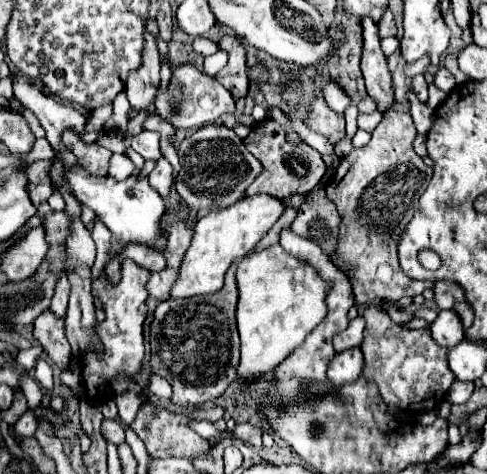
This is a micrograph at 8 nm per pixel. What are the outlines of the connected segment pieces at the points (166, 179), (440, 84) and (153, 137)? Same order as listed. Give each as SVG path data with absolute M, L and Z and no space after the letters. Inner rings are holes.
M160 158L160 160L156 162L156 168L150 172L148 182L150 182L150 186L152 186L158 194L162 194L162 198L168 198L174 180L172 180L172 166L170 166L170 162L168 162L166 158Z
M443 66L439 67L438 71L434 75L433 82L442 91L450 92L456 88L456 81L453 75Z
M142 130L138 134L140 144L136 144L136 150L146 158L146 160L158 160L160 158L160 134L158 132L150 132L150 130Z

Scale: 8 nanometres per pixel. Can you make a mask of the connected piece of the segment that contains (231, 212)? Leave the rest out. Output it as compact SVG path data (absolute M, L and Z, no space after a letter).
M260 194L246 196L230 208L200 218L194 224L194 236L190 248L184 254L178 278L170 290L170 298L194 298L218 292L224 284L224 274L230 268L230 264L238 256L250 254L256 248L256 244L264 238L264 234L274 226L274 222L282 216L282 212L284 206L280 200L270 198L268 194Z

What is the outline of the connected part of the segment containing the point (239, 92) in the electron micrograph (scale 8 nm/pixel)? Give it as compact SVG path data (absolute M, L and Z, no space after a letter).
M222 36L218 48L228 54L228 64L216 74L216 80L226 86L234 94L234 98L242 98L248 94L248 78L246 78L246 50L236 36Z

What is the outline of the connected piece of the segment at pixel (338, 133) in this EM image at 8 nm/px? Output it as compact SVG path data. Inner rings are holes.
M322 98L310 104L306 124L310 130L330 138L330 142L334 144L344 138L344 116L338 116L334 110L330 110Z

